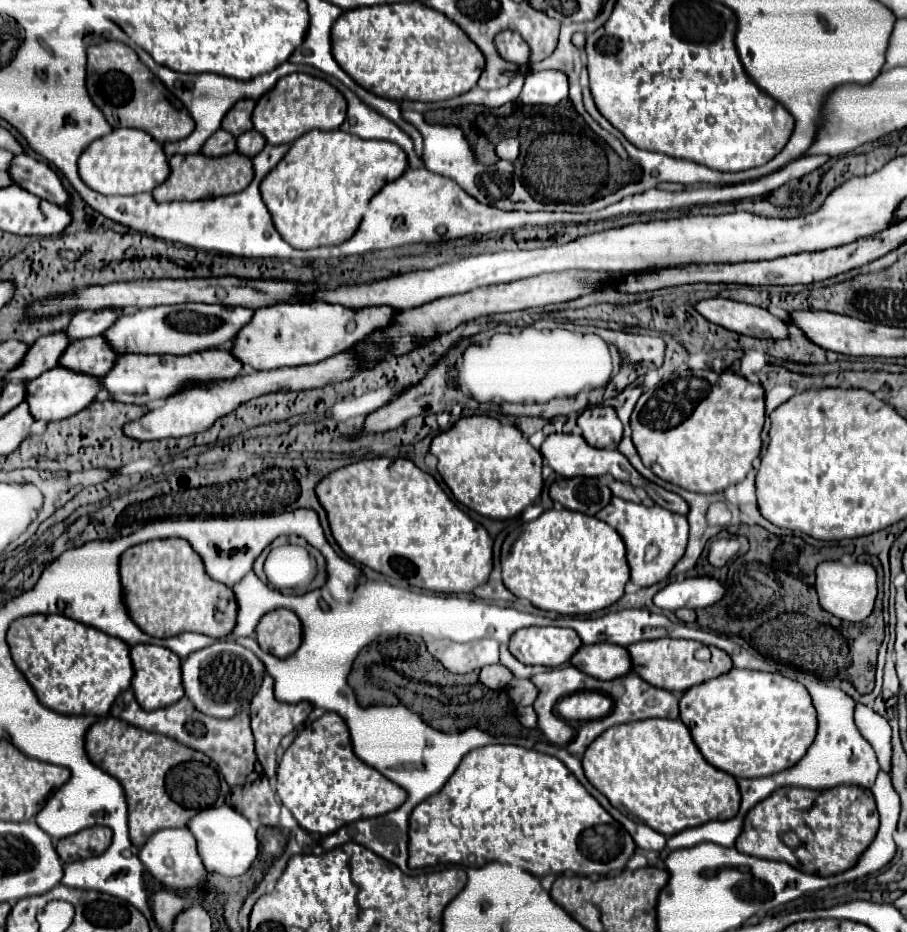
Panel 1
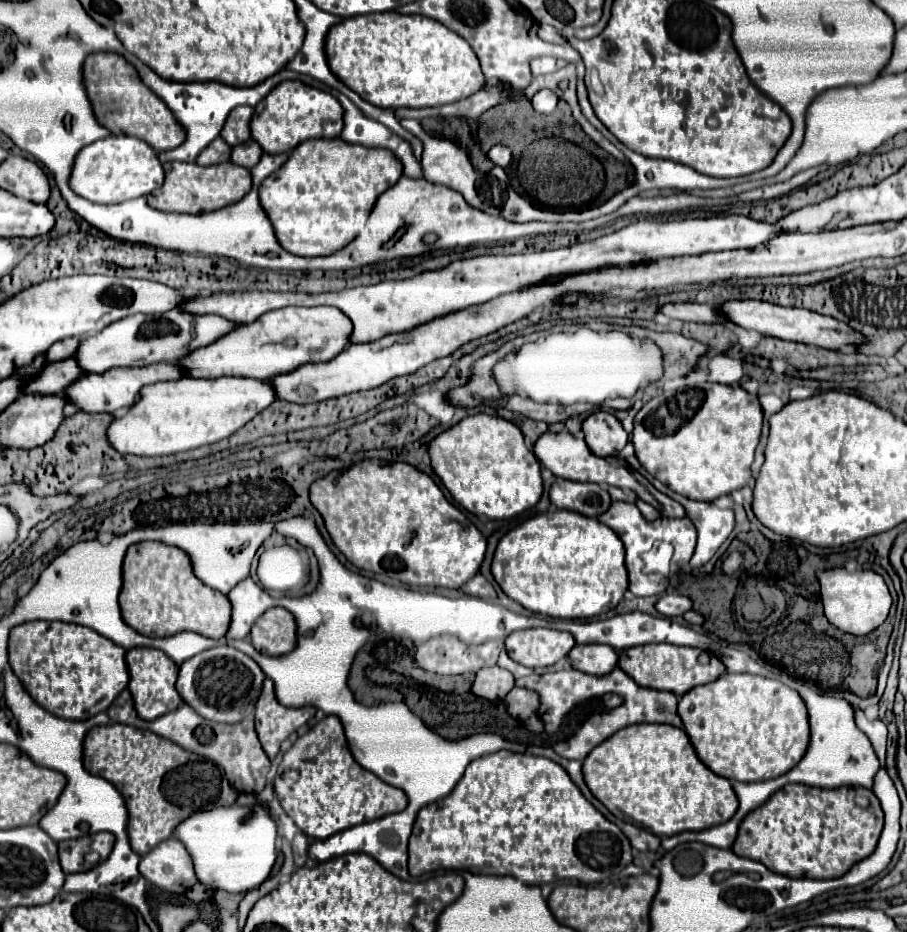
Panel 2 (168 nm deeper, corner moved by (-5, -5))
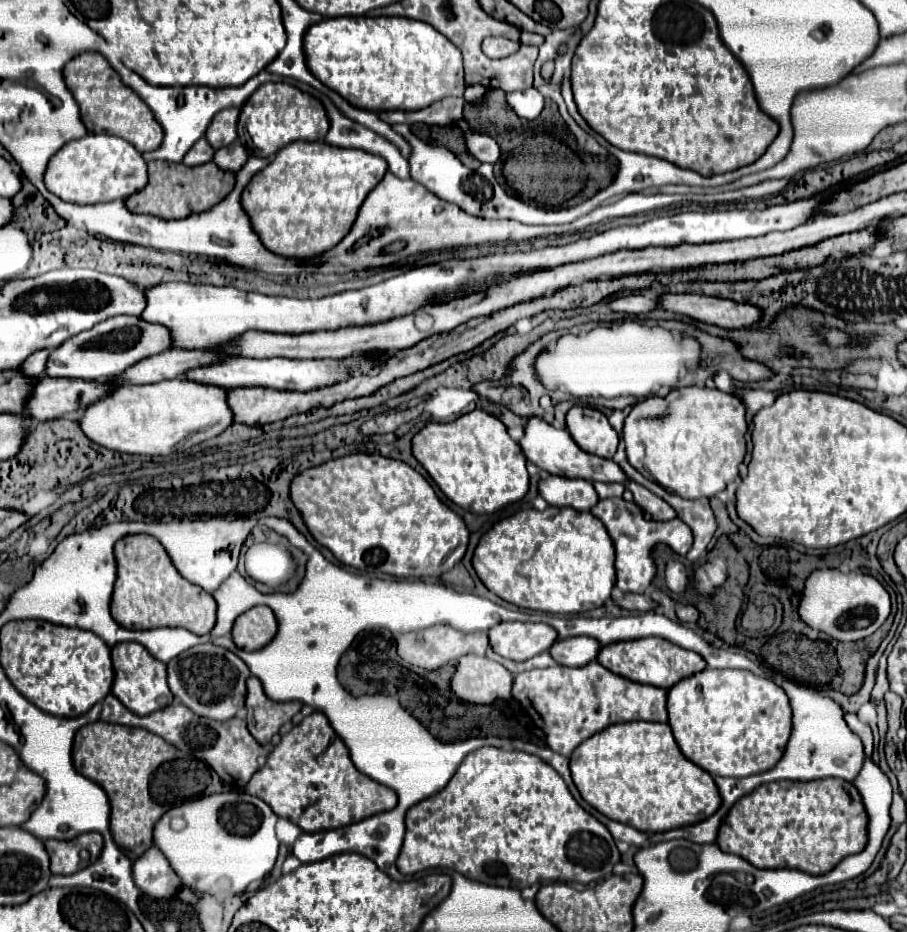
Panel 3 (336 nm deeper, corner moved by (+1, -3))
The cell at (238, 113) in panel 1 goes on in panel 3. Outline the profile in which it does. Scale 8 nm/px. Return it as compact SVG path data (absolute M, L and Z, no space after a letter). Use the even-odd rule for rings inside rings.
M227 108L215 114L205 134L205 138L215 150L229 146L237 138L237 120L239 120L239 108Z

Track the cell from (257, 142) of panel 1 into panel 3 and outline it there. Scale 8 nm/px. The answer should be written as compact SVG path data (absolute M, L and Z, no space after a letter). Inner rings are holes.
M233 142L231 146L225 146L225 148L219 148L215 152L215 164L219 164L223 170L241 170L241 166L247 162L247 150L239 144L239 142Z

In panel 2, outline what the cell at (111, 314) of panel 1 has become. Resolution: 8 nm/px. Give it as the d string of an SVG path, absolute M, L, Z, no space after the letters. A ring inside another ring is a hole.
M61 340L57 344L53 344L47 352L45 352L45 362L57 362L57 360L65 360L73 356L73 348L77 348L79 340Z

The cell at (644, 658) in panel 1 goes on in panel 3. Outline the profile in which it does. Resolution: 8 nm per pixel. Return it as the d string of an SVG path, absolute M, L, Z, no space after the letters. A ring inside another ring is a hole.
M639 638L639 640L631 640L631 642L609 644L609 646L603 646L597 660L599 660L599 664L607 666L607 670L611 670L615 674L623 674L623 678L629 678L639 684L651 684L657 688L665 688L665 690L675 686L679 680L689 678L707 668L707 664L703 662L703 658L699 654L683 650L663 638Z

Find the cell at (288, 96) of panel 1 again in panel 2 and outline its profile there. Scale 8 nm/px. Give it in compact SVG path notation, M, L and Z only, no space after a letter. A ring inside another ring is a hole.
M285 80L277 84L277 88L273 88L269 96L261 100L261 104L255 106L249 128L253 140L263 148L263 152L291 152L297 144L309 138L335 138L343 128L343 108L327 92L305 86L299 80Z

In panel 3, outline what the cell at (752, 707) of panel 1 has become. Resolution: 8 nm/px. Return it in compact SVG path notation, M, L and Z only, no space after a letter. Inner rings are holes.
M705 668L703 672L677 682L667 694L667 712L669 726L681 752L713 776L743 778L771 770L771 766L779 762L779 756L783 756L793 726L793 710L787 694L773 680L747 670Z

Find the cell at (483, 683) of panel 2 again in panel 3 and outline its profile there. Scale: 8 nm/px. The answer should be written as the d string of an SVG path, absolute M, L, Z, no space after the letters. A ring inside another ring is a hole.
M465 656L459 658L457 672L451 678L453 692L469 702L489 704L497 698L509 698L513 674L501 664L481 658Z

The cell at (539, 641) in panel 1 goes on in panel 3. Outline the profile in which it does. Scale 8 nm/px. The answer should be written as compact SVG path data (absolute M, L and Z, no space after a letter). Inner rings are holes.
M503 622L501 626L493 626L489 632L491 648L503 658L515 662L525 662L549 650L557 638L555 628L531 622Z

